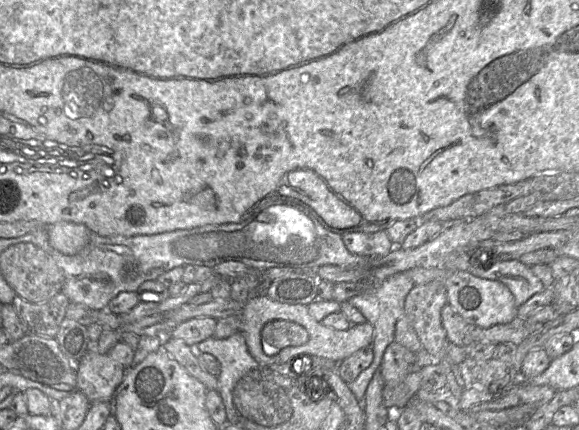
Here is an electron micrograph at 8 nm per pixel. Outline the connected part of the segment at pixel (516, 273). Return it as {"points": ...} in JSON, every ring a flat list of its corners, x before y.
{"points":[[518,259,498,261,487,267,471,265,466,271,480,278,498,280,503,283,513,295,516,307,545,289,530,267]]}

